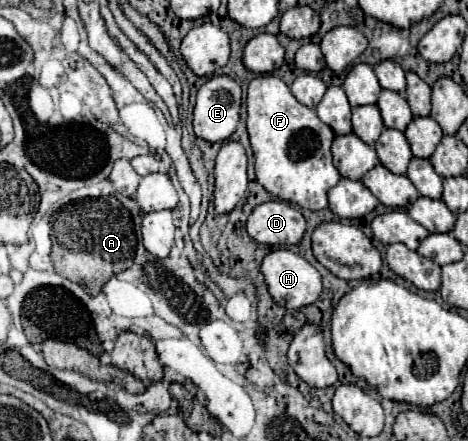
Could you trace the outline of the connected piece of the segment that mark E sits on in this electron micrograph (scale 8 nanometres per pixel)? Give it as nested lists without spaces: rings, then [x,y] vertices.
[[[216,75],[208,79],[198,89],[198,95],[196,95],[194,119],[192,119],[196,137],[210,143],[222,143],[224,139],[228,139],[240,121],[240,101],[242,101],[242,91],[234,79],[230,79],[228,75]]]

